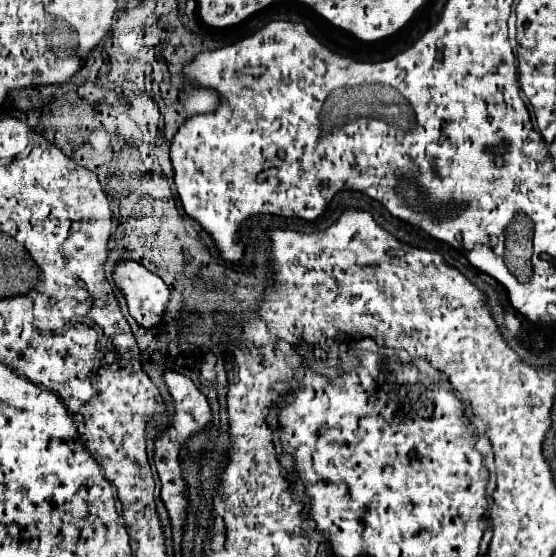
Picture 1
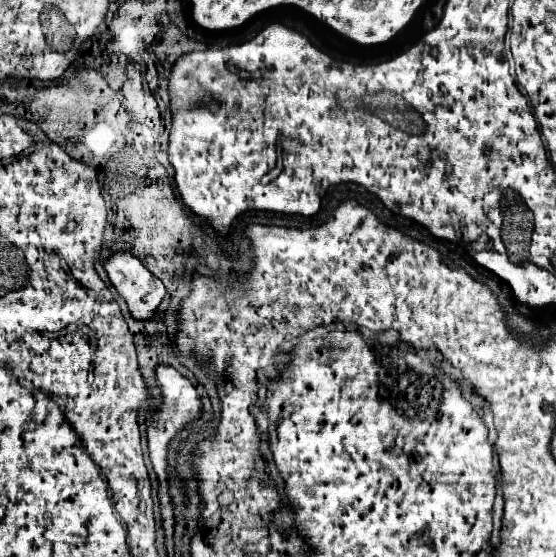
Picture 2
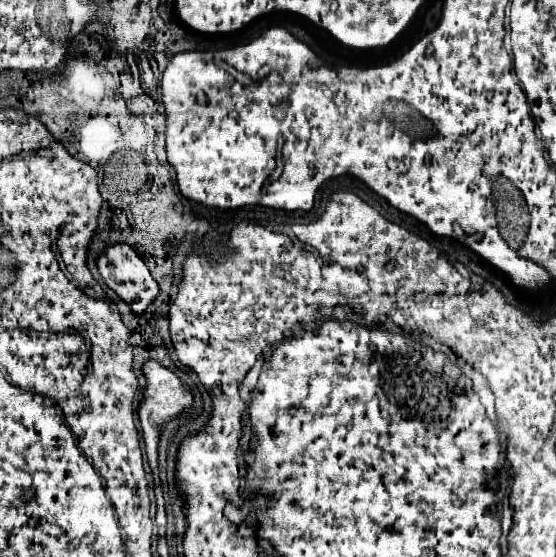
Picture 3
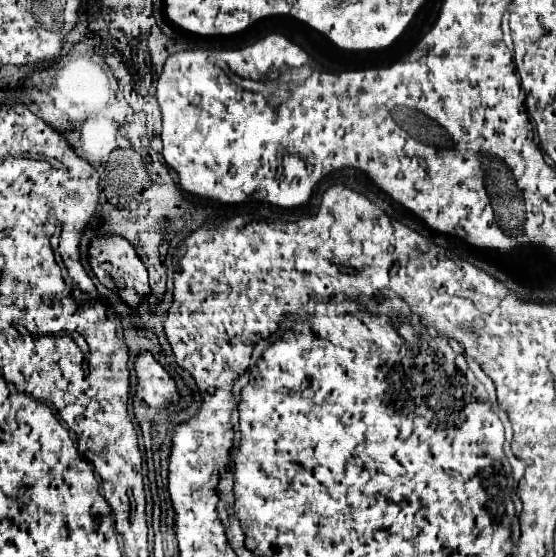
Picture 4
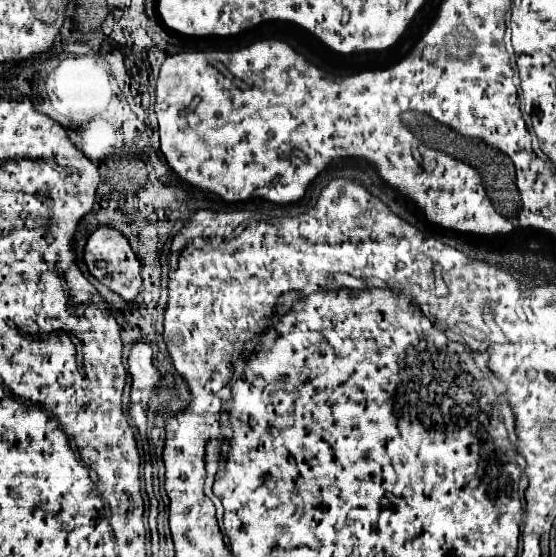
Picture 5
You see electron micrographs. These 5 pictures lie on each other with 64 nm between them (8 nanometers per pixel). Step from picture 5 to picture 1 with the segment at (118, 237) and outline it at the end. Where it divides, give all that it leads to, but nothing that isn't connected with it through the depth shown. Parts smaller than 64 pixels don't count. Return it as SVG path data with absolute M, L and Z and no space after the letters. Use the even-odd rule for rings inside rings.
M120 260L114 268L114 282L126 298L130 316L144 328L158 326L168 302L168 286L134 260Z

